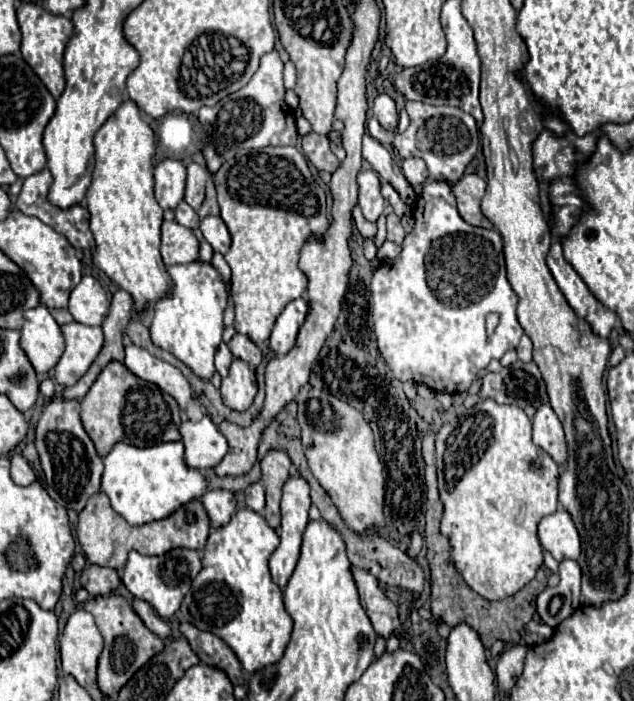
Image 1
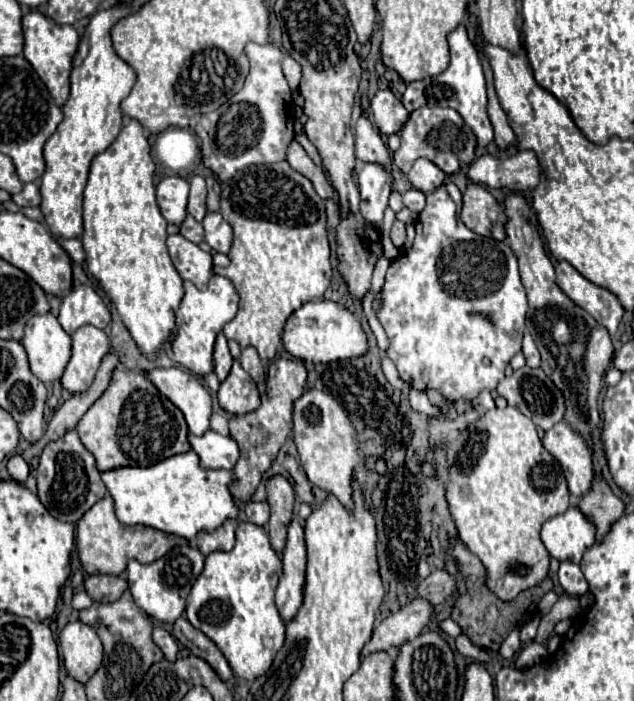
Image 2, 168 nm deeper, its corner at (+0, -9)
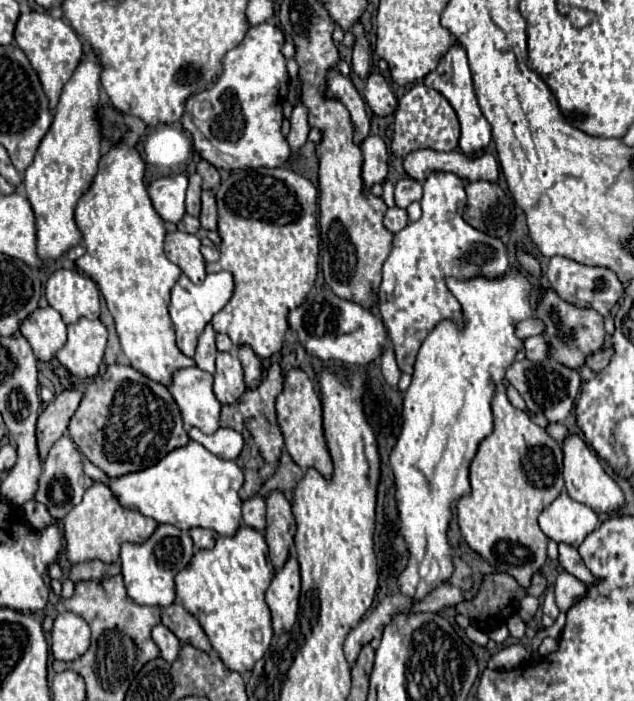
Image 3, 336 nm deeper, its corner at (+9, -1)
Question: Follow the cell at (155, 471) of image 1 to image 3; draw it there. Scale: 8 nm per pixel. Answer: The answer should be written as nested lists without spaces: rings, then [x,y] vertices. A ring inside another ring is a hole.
[[[189,441],[185,447],[173,449],[159,463],[127,473],[121,477],[109,477],[105,471],[83,459],[85,473],[99,483],[105,483],[115,499],[127,507],[135,509],[157,523],[169,523],[179,527],[181,531],[189,531],[191,527],[213,529],[219,535],[231,537],[241,521],[241,499],[239,489],[243,485],[243,471],[235,461],[227,461],[209,453],[203,445]]]

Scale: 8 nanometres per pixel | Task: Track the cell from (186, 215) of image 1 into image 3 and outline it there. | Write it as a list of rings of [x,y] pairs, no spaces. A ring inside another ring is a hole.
[[[183,215],[183,219],[177,223],[177,229],[179,231],[185,231],[185,233],[197,233],[199,231],[199,219],[197,217],[193,217],[193,215]]]

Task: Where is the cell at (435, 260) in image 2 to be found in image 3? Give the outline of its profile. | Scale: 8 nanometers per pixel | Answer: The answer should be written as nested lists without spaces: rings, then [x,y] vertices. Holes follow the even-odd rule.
[[[437,171],[423,183],[421,219],[409,223],[393,239],[393,251],[383,265],[383,281],[379,287],[379,311],[395,349],[401,373],[411,375],[417,351],[425,337],[439,321],[453,321],[459,329],[465,325],[461,305],[447,289],[447,277],[453,279],[499,279],[509,273],[507,245],[473,229],[461,217],[465,207],[463,181],[453,173]]]

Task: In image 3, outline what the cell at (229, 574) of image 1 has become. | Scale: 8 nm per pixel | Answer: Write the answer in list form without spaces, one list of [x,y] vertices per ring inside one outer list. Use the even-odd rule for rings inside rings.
[[[239,527],[233,537],[219,537],[213,549],[195,551],[187,571],[175,577],[181,605],[201,623],[221,661],[237,673],[251,671],[273,639],[265,589],[273,579],[265,537],[253,527]]]

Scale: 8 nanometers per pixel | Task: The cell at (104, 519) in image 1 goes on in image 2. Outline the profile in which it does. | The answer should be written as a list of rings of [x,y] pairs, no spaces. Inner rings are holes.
[[[110,495],[100,499],[76,523],[78,557],[88,575],[96,575],[96,573],[120,575],[126,569],[126,559],[136,559],[140,563],[152,563],[152,561],[164,557],[172,547],[184,545],[184,543],[188,543],[188,541],[184,541],[178,535],[170,535],[170,533],[164,533],[164,531],[158,531],[152,527],[122,525],[114,515],[114,499]]]

